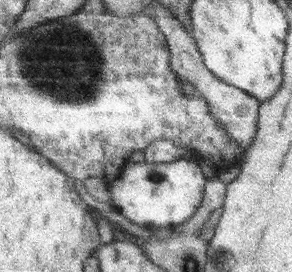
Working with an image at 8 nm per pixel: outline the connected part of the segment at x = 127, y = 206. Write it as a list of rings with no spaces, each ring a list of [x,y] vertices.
[[[179,158],[169,163],[127,161],[121,177],[108,185],[112,205],[119,206],[131,223],[172,230],[182,227],[199,211],[207,180],[199,161]]]

